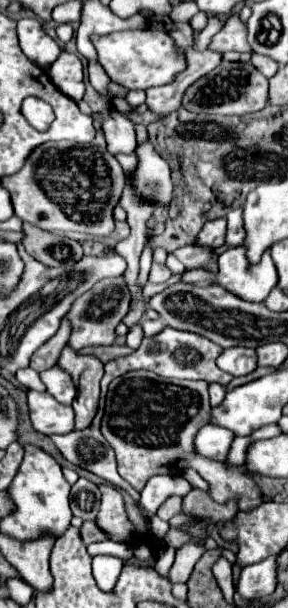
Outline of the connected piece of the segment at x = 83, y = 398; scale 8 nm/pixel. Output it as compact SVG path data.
M68 345L62 351L58 361L60 369L68 371L76 385L74 413L76 413L76 429L86 429L98 409L100 399L100 379L104 375L104 365L92 355L78 355Z

